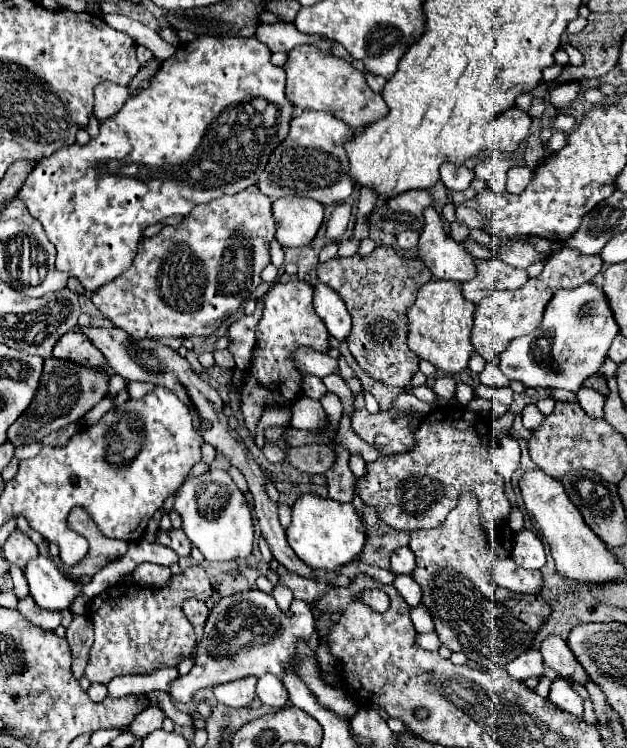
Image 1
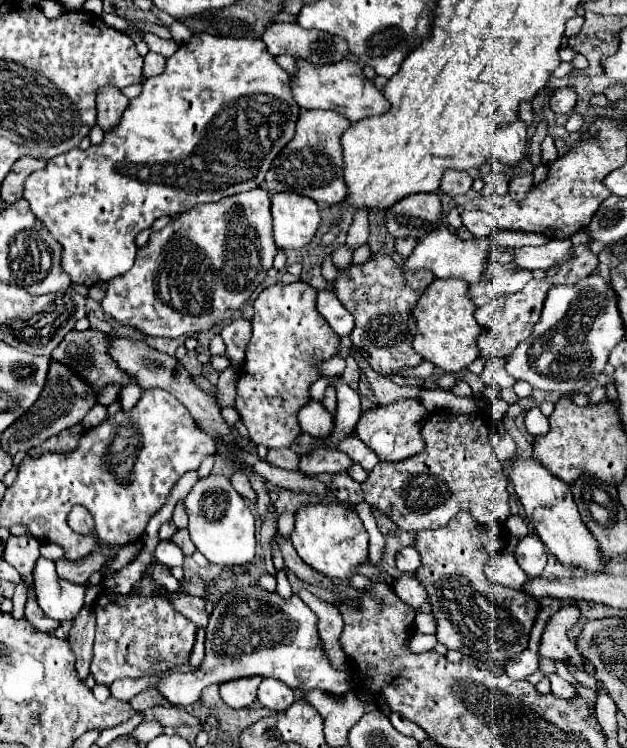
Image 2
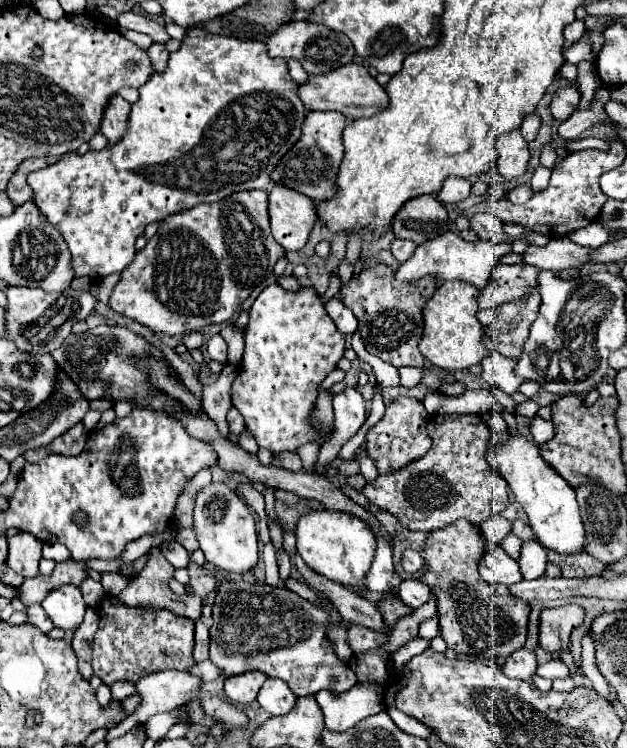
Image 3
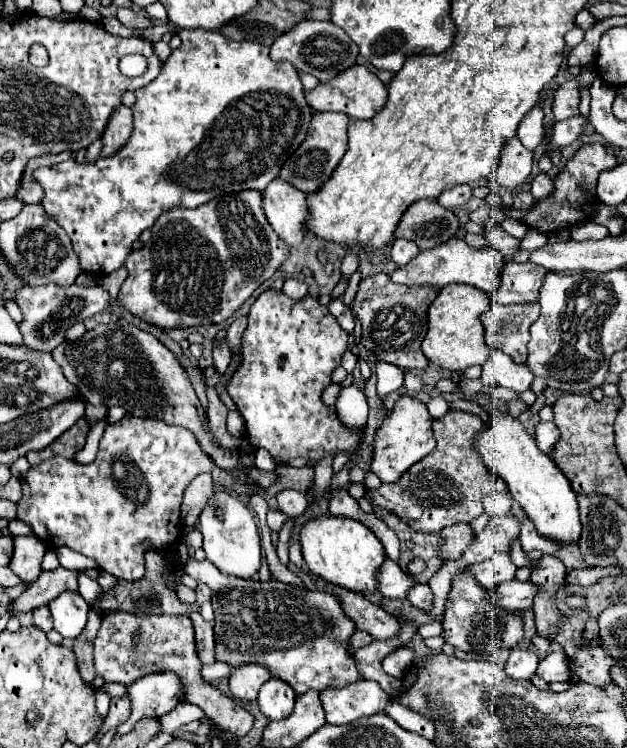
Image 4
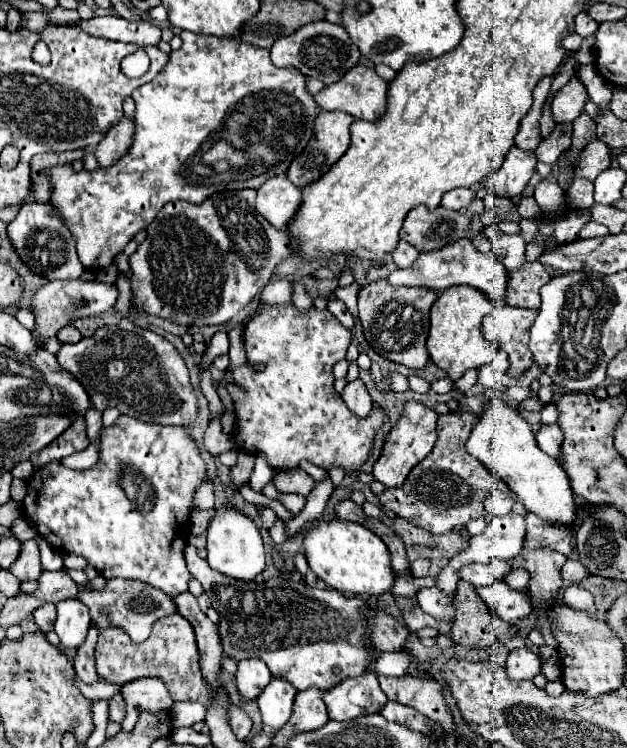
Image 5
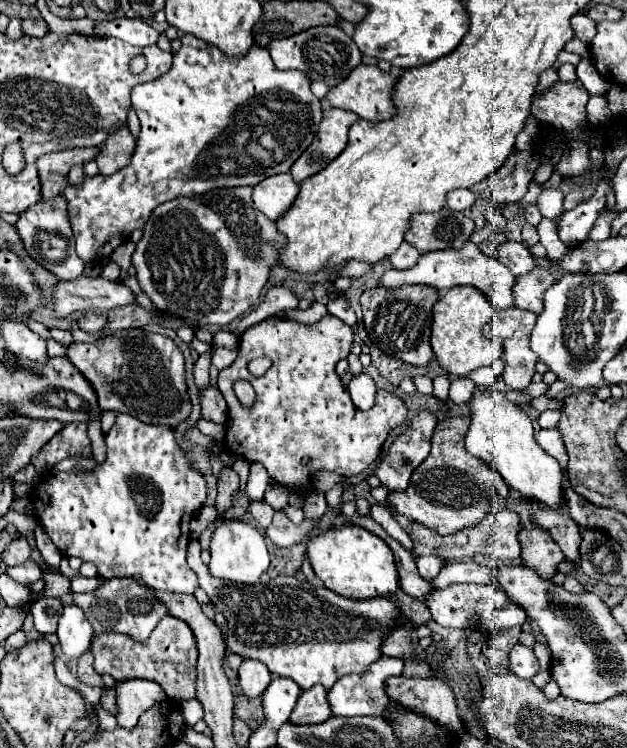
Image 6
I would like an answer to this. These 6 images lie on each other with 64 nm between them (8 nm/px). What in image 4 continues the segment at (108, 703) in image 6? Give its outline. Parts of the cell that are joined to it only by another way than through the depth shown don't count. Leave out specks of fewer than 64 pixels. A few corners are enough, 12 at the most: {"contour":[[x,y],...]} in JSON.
{"contour":[[128,696],[110,702],[102,728],[116,728],[130,716]]}

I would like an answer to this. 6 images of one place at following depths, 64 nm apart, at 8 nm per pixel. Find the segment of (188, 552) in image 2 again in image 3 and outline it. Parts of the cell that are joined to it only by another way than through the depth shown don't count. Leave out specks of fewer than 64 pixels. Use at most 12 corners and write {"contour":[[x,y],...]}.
{"contour":[[192,528],[178,530],[176,540],[192,554],[198,550]]}

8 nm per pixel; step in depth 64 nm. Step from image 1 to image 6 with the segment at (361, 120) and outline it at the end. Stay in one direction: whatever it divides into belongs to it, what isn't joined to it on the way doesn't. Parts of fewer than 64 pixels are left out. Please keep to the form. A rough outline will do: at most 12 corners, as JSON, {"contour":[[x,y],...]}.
{"contour":[[360,64],[326,100],[368,122],[394,116],[396,78]]}

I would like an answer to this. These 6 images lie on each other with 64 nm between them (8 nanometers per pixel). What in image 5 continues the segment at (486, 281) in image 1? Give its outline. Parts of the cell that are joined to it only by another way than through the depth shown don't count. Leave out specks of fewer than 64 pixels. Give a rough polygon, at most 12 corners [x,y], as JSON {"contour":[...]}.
{"contour":[[538,262],[510,270],[504,302],[538,308],[550,280]]}

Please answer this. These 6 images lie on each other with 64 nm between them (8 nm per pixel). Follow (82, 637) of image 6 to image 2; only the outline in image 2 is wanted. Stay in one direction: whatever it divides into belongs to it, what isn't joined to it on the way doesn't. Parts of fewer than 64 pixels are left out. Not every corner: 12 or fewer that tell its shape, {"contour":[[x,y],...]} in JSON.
{"contour":[[40,556],[32,590],[44,614],[76,618],[88,586],[62,580]]}

